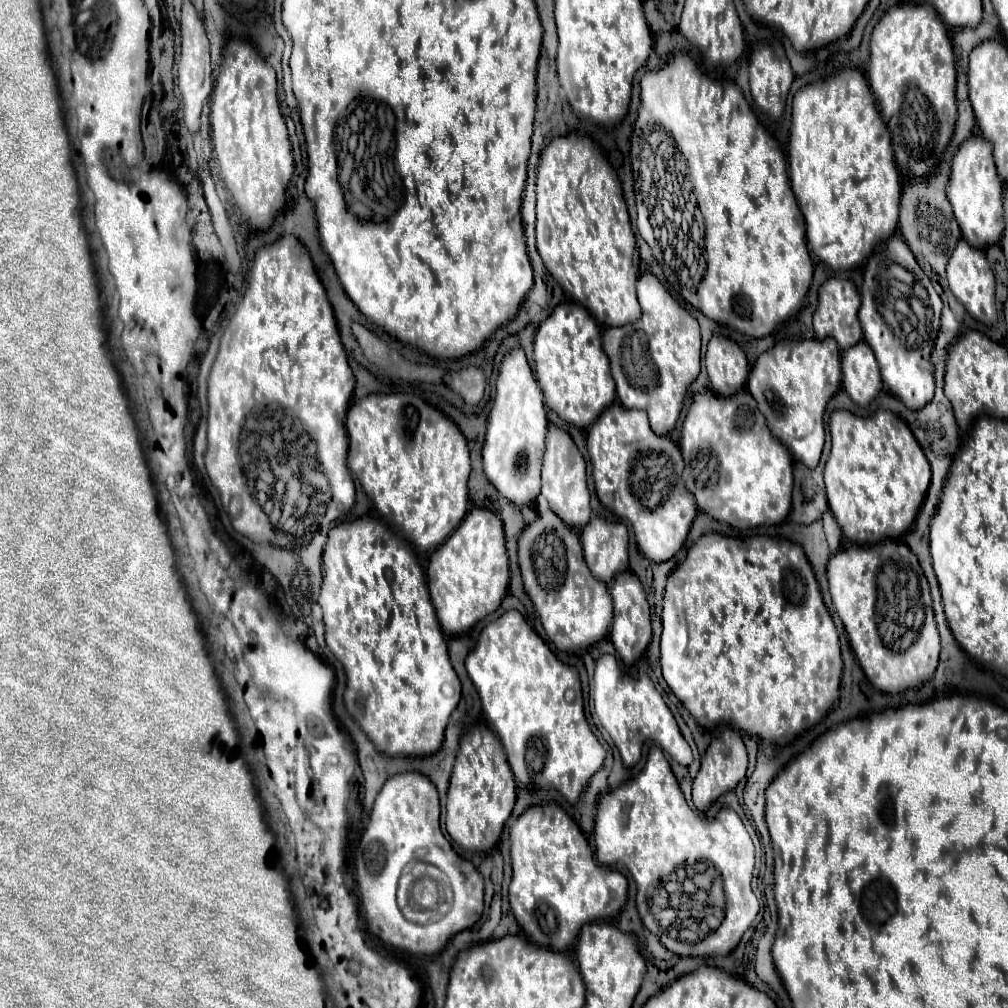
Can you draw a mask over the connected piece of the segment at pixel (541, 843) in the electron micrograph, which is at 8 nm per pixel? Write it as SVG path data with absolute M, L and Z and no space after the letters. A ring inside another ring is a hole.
M544 803L528 807L510 827L512 849L512 883L510 883L510 907L524 929L524 933L538 945L554 951L566 951L566 947L578 939L580 927L596 919L612 919L626 903L628 881L620 871L606 871L598 867L592 857L592 849L582 835L576 821L558 805Z

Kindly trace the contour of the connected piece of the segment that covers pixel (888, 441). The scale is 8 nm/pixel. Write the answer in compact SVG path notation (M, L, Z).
M844 409L830 417L832 451L824 467L828 507L846 539L874 545L908 531L930 487L930 463L904 419L888 409L864 419Z

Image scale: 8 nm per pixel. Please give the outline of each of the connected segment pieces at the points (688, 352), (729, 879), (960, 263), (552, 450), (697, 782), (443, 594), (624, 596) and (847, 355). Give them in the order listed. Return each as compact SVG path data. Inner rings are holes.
M652 273L638 279L638 297L642 317L636 323L608 327L604 331L604 351L610 359L618 401L624 407L646 411L650 427L658 435L666 435L680 417L688 385L700 373L700 327Z
M650 747L644 769L636 777L618 785L616 789L612 789L610 793L606 793L600 799L600 803L598 803L598 825L596 827L594 827L594 845L596 845L596 855L598 855L600 865L626 863L628 871L632 873L632 877L638 885L636 907L638 907L640 919L650 933L660 937L660 941L662 941L662 945L666 945L666 949L670 949L672 953L678 953L682 957L686 957L686 955L700 955L700 957L702 955L728 955L736 949L742 935L746 933L746 929L756 919L760 907L758 907L756 895L750 889L750 879L752 879L752 869L754 869L754 843L752 843L744 823L740 821L740 817L736 815L734 809L722 807L714 819L706 819L704 815L692 811L686 803L684 793L678 787L678 781L672 773L662 749ZM698 861L712 863L714 869L720 873L726 905L724 905L724 919L718 925L718 929L710 931L706 937L702 937L698 941L696 941L696 935L694 935L694 941L692 941L692 937L688 937L684 933L684 927L666 927L666 925L662 925L662 921L658 921L652 907L648 905L648 895L658 887L658 883L666 881L676 871L676 867L694 865Z
M964 239L958 241L956 249L952 251L950 255L950 261L948 261L948 267L946 267L946 273L948 273L948 285L952 289L952 293L956 295L956 299L966 307L966 311L986 323L986 325L992 325L996 321L996 303L994 303L994 273L986 261L986 255L984 251L980 249L974 249L970 247Z
M558 425L548 427L540 493L542 493L542 497L546 497L548 507L552 511L556 511L560 519L566 519L566 523L570 523L570 527L580 529L590 521L592 509L590 509L590 495L588 495L588 483L586 483L586 461L580 455L572 437Z
M726 727L718 739L710 743L702 757L702 767L692 783L692 801L698 809L706 809L712 801L716 801L726 791L736 789L736 785L746 777L748 769L748 753L744 747L744 741L740 733L736 733L732 727Z
M480 507L472 509L454 535L430 555L426 579L442 629L464 633L494 613L508 589L508 555L498 515Z
M632 571L618 573L610 583L610 593L614 601L614 621L610 629L610 641L614 643L618 655L626 665L632 665L648 647L652 639L652 625L650 625L650 605L646 601L646 593L642 589L640 579Z
M866 341L842 351L842 387L858 405L868 405L882 391L878 361Z

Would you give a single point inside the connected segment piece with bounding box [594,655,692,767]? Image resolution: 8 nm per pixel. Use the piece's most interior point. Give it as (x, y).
(631, 710)

